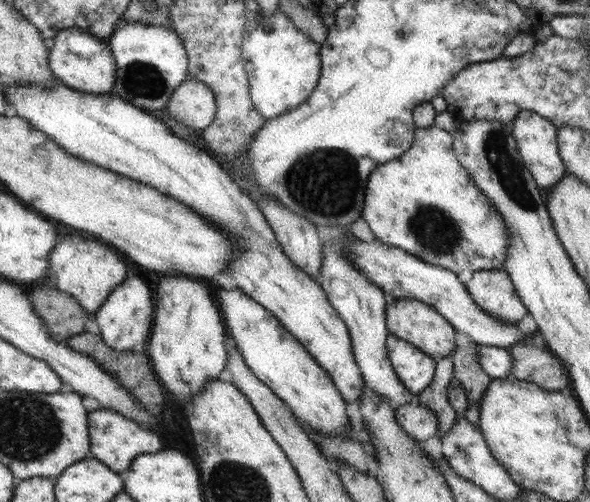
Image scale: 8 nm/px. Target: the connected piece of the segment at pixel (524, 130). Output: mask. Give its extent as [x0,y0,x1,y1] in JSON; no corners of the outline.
[509,110,567,191]

